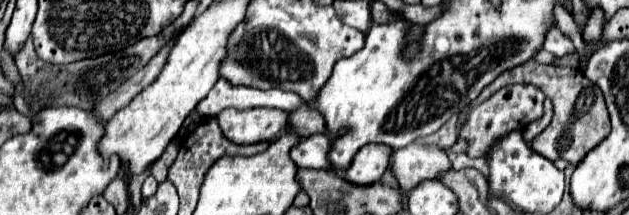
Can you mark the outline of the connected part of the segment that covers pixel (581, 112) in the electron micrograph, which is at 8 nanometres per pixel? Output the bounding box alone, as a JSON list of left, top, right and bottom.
[469,59,611,165]

